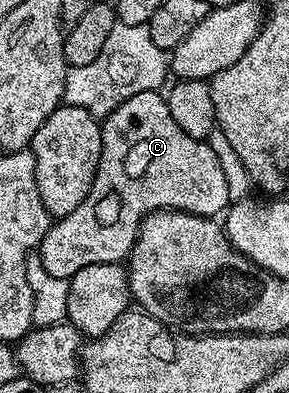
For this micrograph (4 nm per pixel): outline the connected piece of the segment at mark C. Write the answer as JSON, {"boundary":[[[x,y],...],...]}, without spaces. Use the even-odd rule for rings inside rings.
{"boundary":[[[160,91],[139,93],[127,98],[109,116],[104,117],[100,125],[99,170],[96,171],[95,182],[91,182],[87,198],[83,198],[83,202],[79,202],[71,214],[50,223],[47,234],[41,239],[39,255],[43,270],[47,270],[51,278],[70,280],[79,274],[79,270],[83,270],[83,266],[121,264],[137,241],[137,229],[153,212],[190,212],[213,218],[224,213],[231,203],[229,180],[212,143],[183,134],[175,118],[171,118],[168,99]]]}

